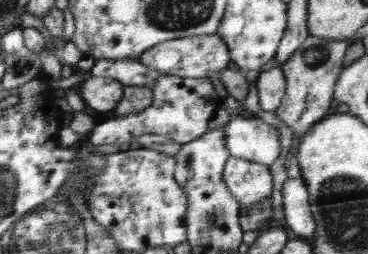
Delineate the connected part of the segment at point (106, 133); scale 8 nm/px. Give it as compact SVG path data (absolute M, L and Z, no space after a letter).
M98 59L90 69L92 77L104 76L125 86L138 85L153 89L153 104L145 111L112 119L99 119L88 140L91 145L126 144L136 136L160 134L178 144L186 144L204 135L206 126L214 112L220 108L220 96L214 92L209 77L190 78L172 76L170 73L154 70L136 59Z

